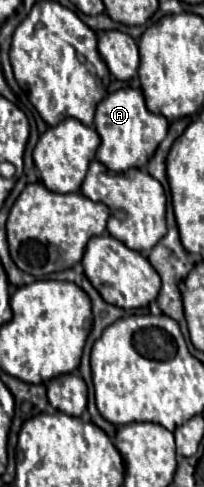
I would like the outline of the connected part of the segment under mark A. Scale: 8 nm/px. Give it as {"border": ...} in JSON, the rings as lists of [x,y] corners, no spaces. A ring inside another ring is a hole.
{"border":[[[118,89],[96,107],[94,129],[98,131],[102,143],[98,147],[96,159],[106,165],[110,171],[122,173],[130,167],[144,167],[148,159],[154,155],[156,147],[162,143],[168,131],[168,121],[144,105],[144,95],[138,89]],[[100,127],[100,129],[98,129]]]}

